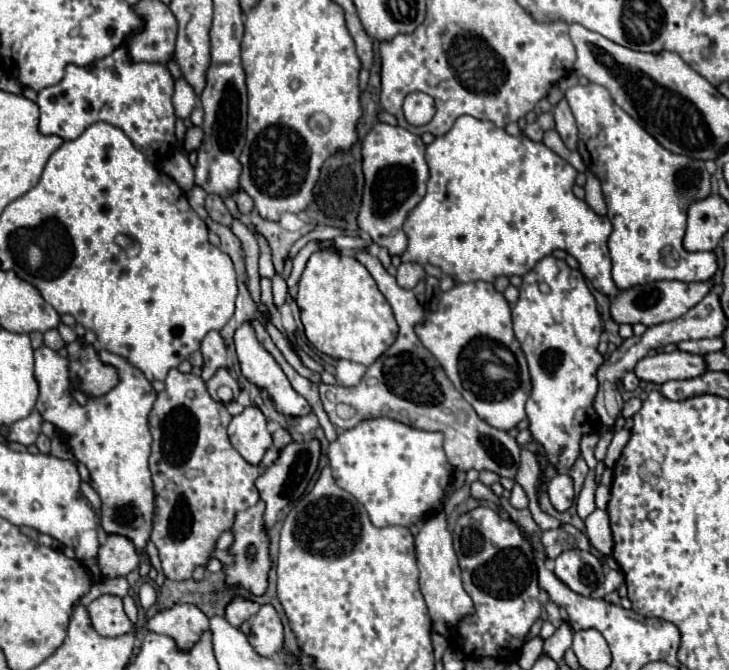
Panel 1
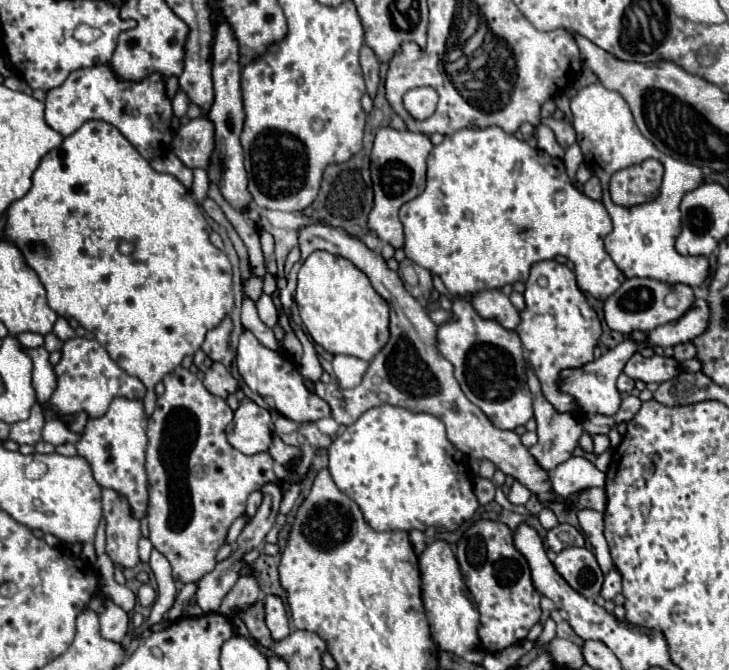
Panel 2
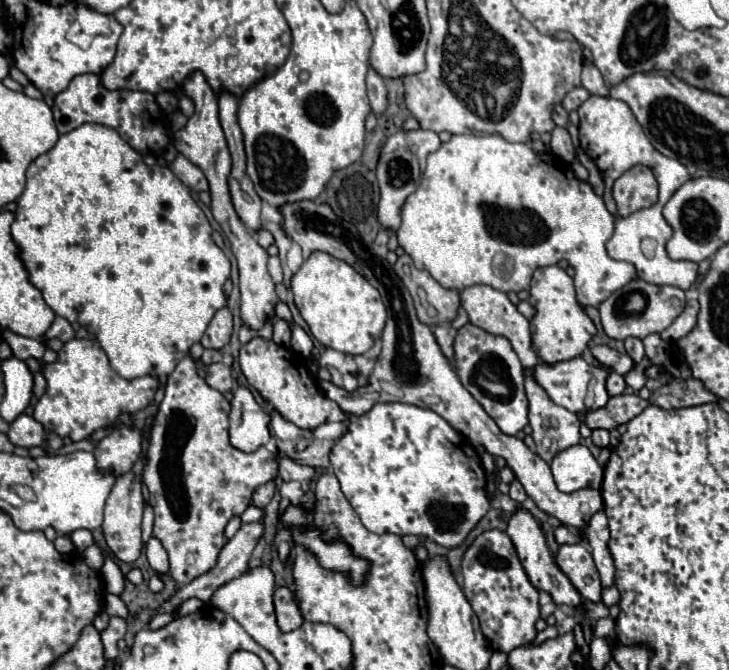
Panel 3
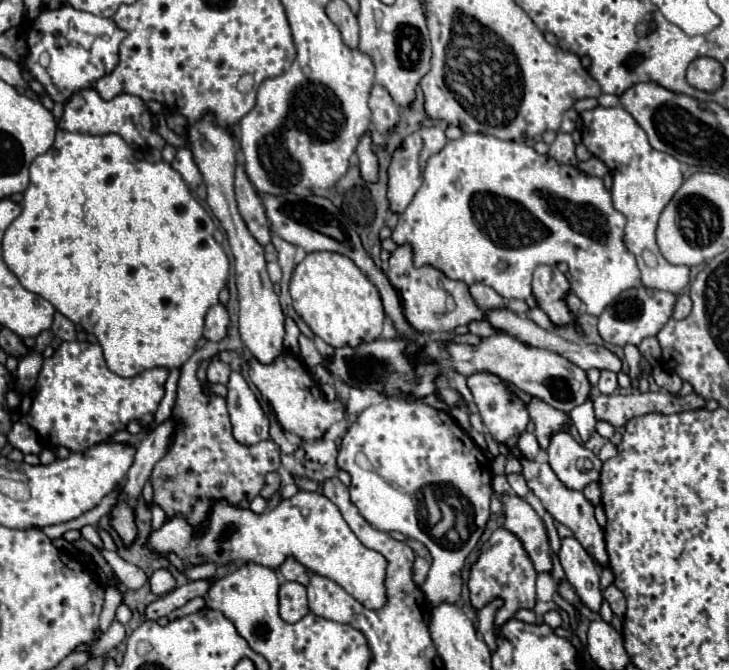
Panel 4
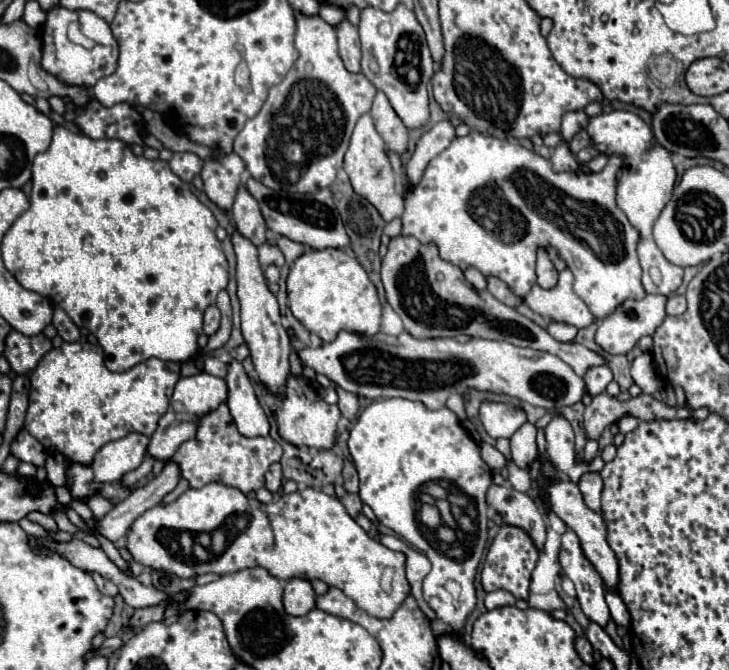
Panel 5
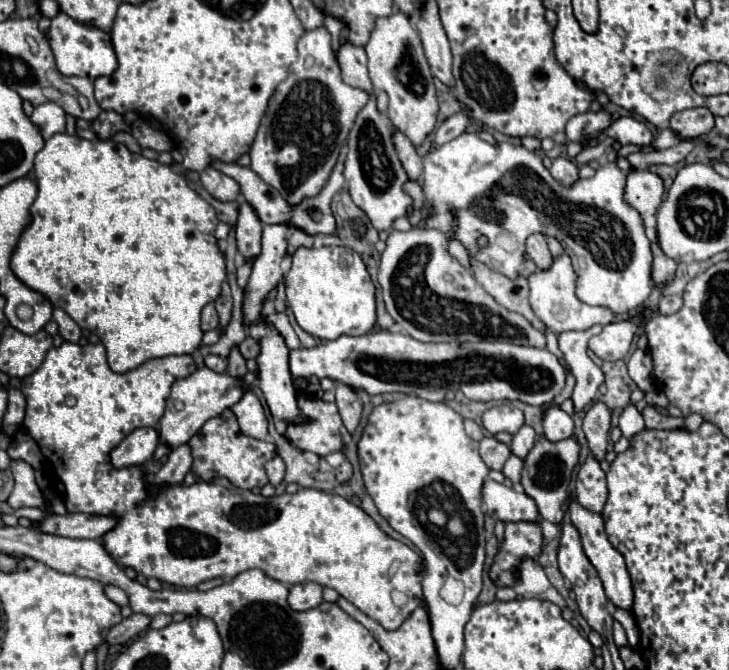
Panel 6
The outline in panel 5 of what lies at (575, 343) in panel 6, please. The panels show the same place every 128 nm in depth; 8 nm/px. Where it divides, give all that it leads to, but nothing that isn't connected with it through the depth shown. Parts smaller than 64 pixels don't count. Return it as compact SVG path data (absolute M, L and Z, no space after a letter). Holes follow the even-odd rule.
M558 322L548 324L548 334L560 342L574 342L576 332L578 332L578 328L572 328L568 324L558 324ZM608 366L588 368L588 372L584 374L586 392L588 392L590 396L598 396L598 394L602 394L610 382L612 382L612 372L610 372Z

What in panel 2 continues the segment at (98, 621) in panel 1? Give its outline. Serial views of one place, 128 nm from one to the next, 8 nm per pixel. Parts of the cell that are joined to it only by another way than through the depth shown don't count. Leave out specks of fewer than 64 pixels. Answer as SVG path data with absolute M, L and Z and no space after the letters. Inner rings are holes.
M108 600L106 610L100 614L100 634L106 640L120 642L126 636L128 626L130 626L130 616L112 600Z

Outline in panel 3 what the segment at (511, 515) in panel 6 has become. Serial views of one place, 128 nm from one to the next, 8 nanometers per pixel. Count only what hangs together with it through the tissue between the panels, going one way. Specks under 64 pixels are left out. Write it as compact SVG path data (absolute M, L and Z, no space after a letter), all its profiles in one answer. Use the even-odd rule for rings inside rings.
M516 508L516 512L510 516L510 522L508 522L508 528L506 528L506 534L512 538L514 546L516 546L516 552L520 556L520 562L530 578L530 582L538 588L538 590L546 590L548 594L552 594L554 602L556 604L570 604L570 606L580 606L580 594L578 590L572 586L572 582L564 576L564 572L560 572L558 564L552 560L550 556L550 550L546 546L546 538L542 534L542 528L540 528L540 522L526 510L526 508Z

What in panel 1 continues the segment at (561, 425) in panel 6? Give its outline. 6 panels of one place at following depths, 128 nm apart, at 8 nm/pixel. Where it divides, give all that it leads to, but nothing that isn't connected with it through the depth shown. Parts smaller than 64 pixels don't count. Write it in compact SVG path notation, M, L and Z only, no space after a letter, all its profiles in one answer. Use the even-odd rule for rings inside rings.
M558 472L552 480L550 480L550 486L548 486L548 496L550 496L550 502L554 504L556 510L564 512L572 506L574 502L574 488L572 488L572 478L566 474L566 472Z

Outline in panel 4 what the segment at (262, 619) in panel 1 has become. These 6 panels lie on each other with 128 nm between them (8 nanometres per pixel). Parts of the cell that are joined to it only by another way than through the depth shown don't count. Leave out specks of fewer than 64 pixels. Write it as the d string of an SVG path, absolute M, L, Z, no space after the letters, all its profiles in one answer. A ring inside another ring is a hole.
M284 582L280 586L280 616L286 622L298 622L310 612L306 588L298 582Z

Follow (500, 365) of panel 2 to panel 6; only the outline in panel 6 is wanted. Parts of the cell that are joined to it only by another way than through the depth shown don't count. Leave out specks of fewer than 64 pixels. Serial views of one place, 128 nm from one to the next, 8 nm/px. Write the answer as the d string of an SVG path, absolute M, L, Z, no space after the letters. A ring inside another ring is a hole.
M502 404L502 406L486 410L482 416L482 422L490 434L498 434L498 432L516 434L520 430L520 426L524 424L524 414L522 414L522 410L518 410L510 404Z

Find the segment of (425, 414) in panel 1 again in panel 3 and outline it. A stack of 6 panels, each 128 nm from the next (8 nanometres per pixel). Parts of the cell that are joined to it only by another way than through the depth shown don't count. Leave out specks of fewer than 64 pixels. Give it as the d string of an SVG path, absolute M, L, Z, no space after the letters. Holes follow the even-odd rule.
M312 200L284 204L278 210L284 218L282 228L284 228L286 236L290 236L296 244L302 246L304 258L308 258L314 250L320 250L320 252L328 252L330 256L348 262L380 292L382 302L388 310L388 320L386 320L384 332L382 332L382 352L376 360L376 368L374 368L372 376L368 378L368 386L360 388L356 392L346 392L346 390L334 386L332 382L320 382L320 392L324 396L328 396L330 400L334 400L346 414L352 414L352 416L360 416L360 414L368 412L378 402L406 402L406 404L434 410L454 430L464 434L474 446L482 444L492 456L502 456L508 462L508 466L514 470L514 474L520 480L520 484L524 486L526 494L536 502L536 506L540 510L558 518L564 526L584 532L592 514L602 510L602 506L604 506L600 492L592 490L592 488L576 490L570 494L560 492L554 484L552 470L550 470L548 462L544 462L538 454L534 454L520 438L506 436L500 432L496 422L484 412L484 408L460 384L454 368L450 366L448 358L442 354L440 346L436 344L432 330L418 320L412 298L410 298L408 290L404 288L402 280L396 276L394 268L386 260L378 258L372 252L372 248L362 242L356 226L342 222L332 212L332 208L328 208L328 204L318 204ZM291 322L291 349L303 357L309 357L313 349L313 342L310 336L297 324Z

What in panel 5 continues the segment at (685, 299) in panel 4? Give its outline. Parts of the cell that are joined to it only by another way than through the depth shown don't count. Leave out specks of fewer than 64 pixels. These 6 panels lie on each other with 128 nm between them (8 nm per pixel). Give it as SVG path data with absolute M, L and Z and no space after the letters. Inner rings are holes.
M670 296L666 300L666 314L670 316L678 316L686 310L686 298L684 296Z

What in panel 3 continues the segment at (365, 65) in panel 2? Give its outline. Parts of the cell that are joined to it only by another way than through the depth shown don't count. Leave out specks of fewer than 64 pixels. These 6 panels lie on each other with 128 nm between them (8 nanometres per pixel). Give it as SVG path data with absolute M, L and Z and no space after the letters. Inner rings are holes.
M372 68L368 70L366 84L368 84L368 98L370 98L372 112L374 112L376 116L382 116L384 110L388 108L388 88L386 88L384 80L382 80Z

